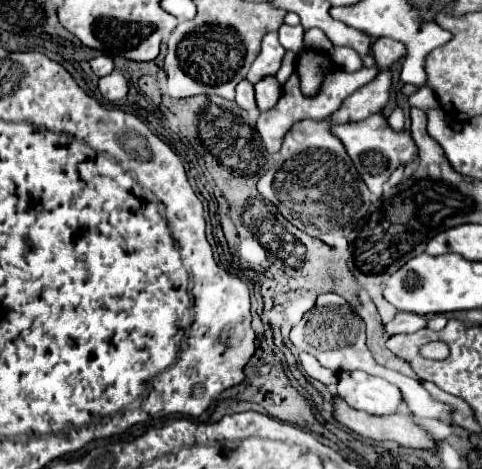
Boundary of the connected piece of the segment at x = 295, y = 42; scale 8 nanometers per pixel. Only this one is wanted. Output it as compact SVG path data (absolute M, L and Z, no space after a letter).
M283 25L279 29L279 41L285 49L291 49L295 53L301 53L305 49L303 45L303 27L297 25L297 27L289 27L289 25Z

